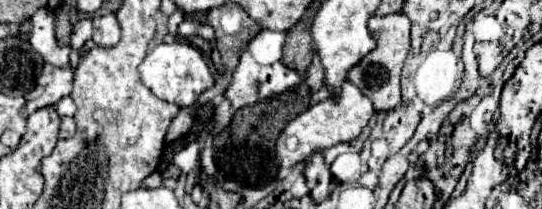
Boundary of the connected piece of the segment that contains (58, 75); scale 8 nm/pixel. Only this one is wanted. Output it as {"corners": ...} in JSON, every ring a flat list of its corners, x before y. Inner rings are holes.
{"corners":[[67,65,67,67,55,67,55,69,53,69,53,79,51,79,51,83,45,87,45,93,43,93,39,99,29,101,29,103,23,107,21,115,23,115,23,117,29,117,35,109,55,105,59,99,67,97,67,95,71,93,71,89,73,89,73,79,75,79,75,69,73,69,71,65]]}

